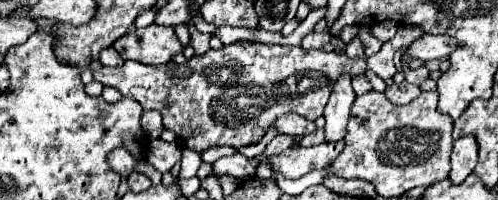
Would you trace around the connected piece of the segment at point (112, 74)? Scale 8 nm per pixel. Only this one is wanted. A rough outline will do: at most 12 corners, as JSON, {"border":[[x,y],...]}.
{"border":[[236,41],[102,83],[196,153],[316,121],[366,59]]}

